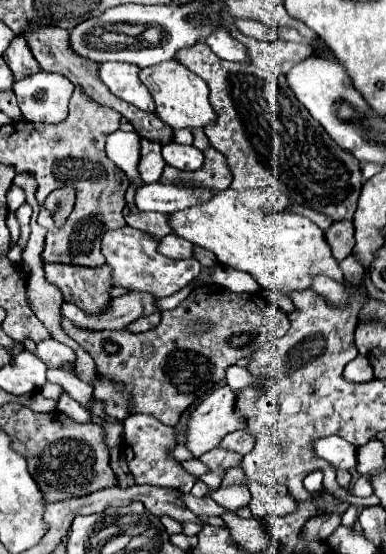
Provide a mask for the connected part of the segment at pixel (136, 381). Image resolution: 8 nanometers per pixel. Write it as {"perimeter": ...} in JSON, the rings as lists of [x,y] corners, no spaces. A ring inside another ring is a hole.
{"perimeter":[[[200,285],[192,289],[192,293],[176,307],[170,311],[162,311],[162,321],[158,327],[146,331],[146,333],[130,333],[130,331],[90,331],[90,329],[80,329],[70,323],[70,319],[62,317],[60,321],[62,329],[78,341],[94,359],[96,371],[100,375],[106,375],[108,379],[114,379],[118,383],[126,383],[128,393],[132,395],[132,405],[134,413],[148,413],[162,421],[164,425],[176,425],[180,421],[180,415],[200,397],[210,393],[218,381],[226,377],[226,367],[234,365],[238,359],[252,355],[258,351],[264,343],[270,339],[286,335],[290,321],[286,313],[282,313],[276,303],[268,301],[260,293],[248,295],[248,293],[232,293],[226,291],[224,287],[218,285]],[[206,323],[212,325],[212,329],[196,333],[192,331],[192,325]]]}

